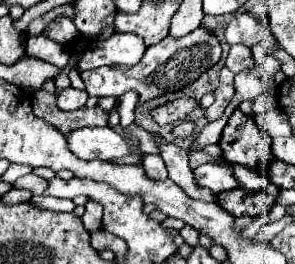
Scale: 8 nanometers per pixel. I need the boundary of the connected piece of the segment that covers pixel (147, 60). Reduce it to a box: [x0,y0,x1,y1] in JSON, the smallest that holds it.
[81,27,222,103]

